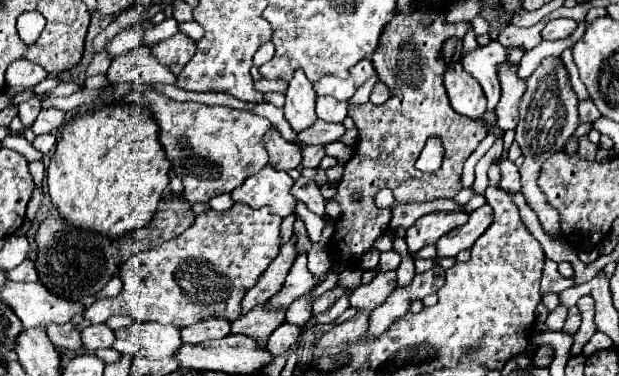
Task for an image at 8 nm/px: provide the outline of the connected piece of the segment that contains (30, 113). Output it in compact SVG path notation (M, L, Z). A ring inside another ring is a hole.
M32 95L28 101L24 101L24 103L18 105L18 115L20 115L20 119L22 119L24 125L32 125L34 123L34 119L40 113L40 101L42 99L38 95Z

